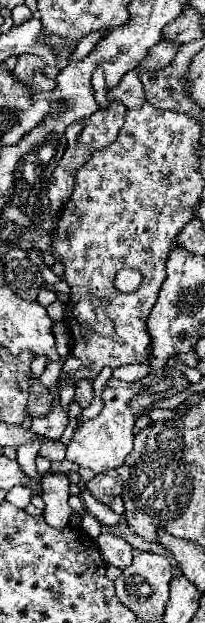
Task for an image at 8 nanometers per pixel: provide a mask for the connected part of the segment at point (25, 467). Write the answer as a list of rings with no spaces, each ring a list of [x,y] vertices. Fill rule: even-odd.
[[[39,438],[37,442],[31,442],[31,444],[23,444],[17,448],[17,462],[21,466],[21,470],[29,476],[29,478],[35,478],[35,482],[41,480],[39,472],[37,472],[37,466],[35,466],[35,458],[37,458],[37,452],[41,448],[41,442],[43,438]]]

